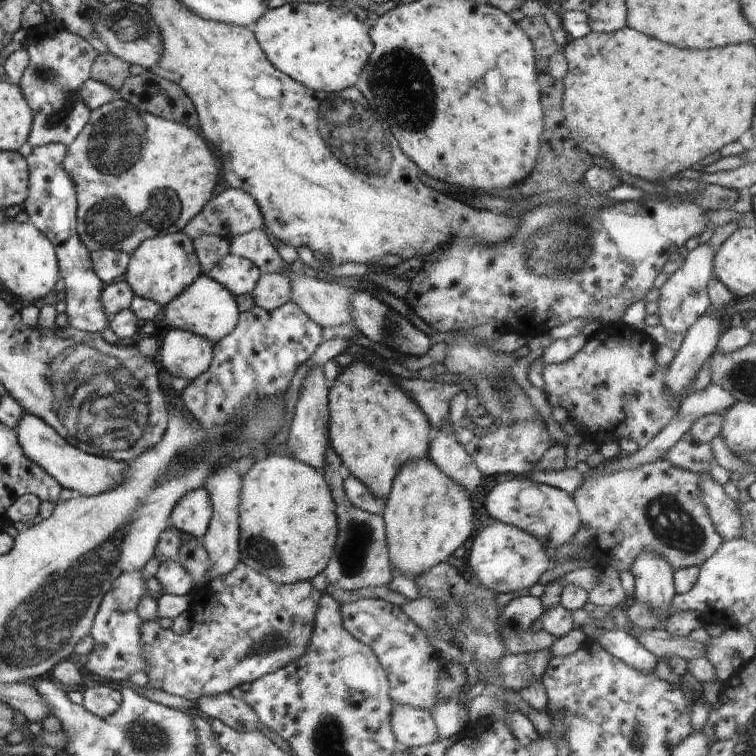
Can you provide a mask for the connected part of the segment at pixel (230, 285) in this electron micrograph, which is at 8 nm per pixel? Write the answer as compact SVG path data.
M228 254L207 275L237 297L252 294L261 273L251 260Z

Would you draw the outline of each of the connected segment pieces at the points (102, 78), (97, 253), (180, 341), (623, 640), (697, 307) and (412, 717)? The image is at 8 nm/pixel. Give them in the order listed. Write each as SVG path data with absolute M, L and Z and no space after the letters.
M99 53L91 66L91 78L108 86L116 92L130 76L130 64L110 53Z
M106 247L92 251L90 256L95 273L104 286L123 278L130 260L128 253Z
M170 329L160 336L157 362L172 376L193 381L208 370L213 359L213 344L190 331Z
M600 628L595 632L595 640L606 652L618 660L641 671L654 671L657 656L648 652L630 633L618 629Z
M702 240L696 248L689 252L681 268L670 275L670 278L659 288L658 316L660 324L667 332L684 335L700 315L711 308L711 300L707 293L708 279L713 274L713 250Z
M393 705L391 729L402 749L429 745L439 736L431 712L410 705Z

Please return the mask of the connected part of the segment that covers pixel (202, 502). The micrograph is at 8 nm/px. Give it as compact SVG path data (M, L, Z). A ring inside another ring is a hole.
M202 487L188 491L174 505L170 513L170 526L179 532L201 538L206 534L213 508L208 491Z

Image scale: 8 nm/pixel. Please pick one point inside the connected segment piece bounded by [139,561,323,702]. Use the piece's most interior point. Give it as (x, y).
(249, 626)

